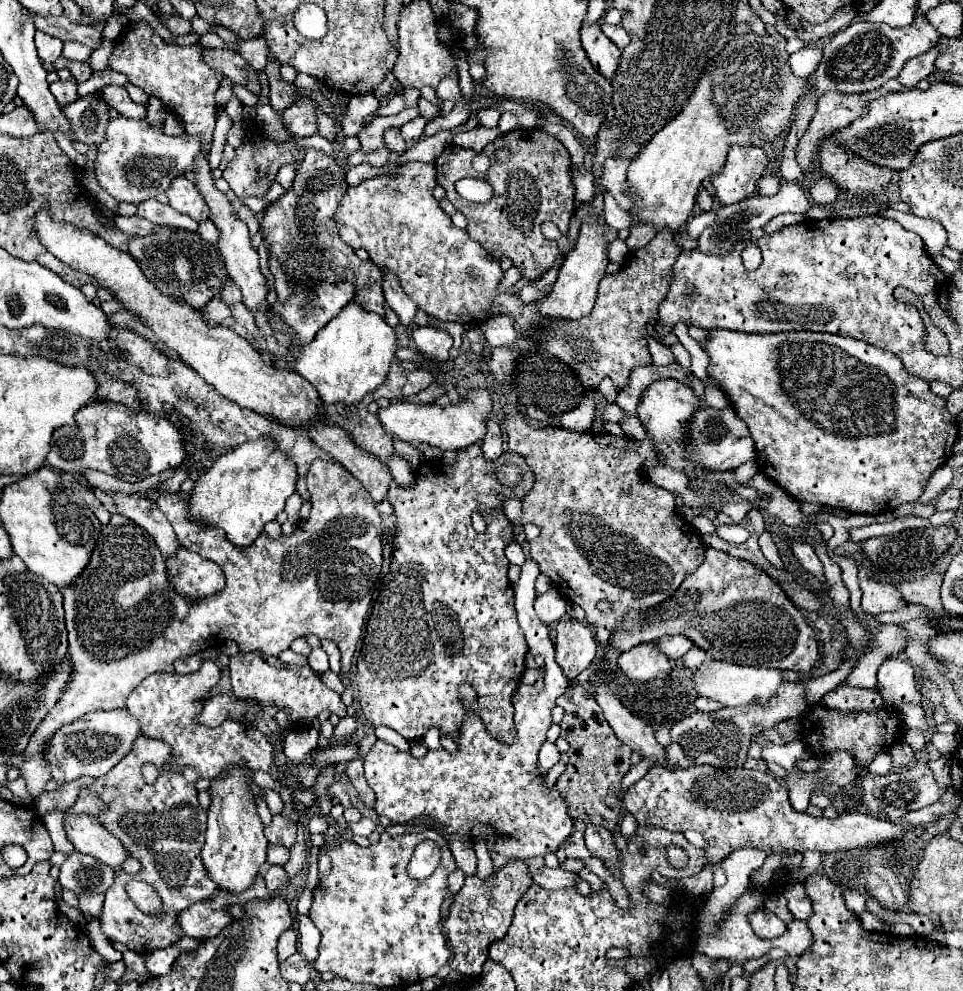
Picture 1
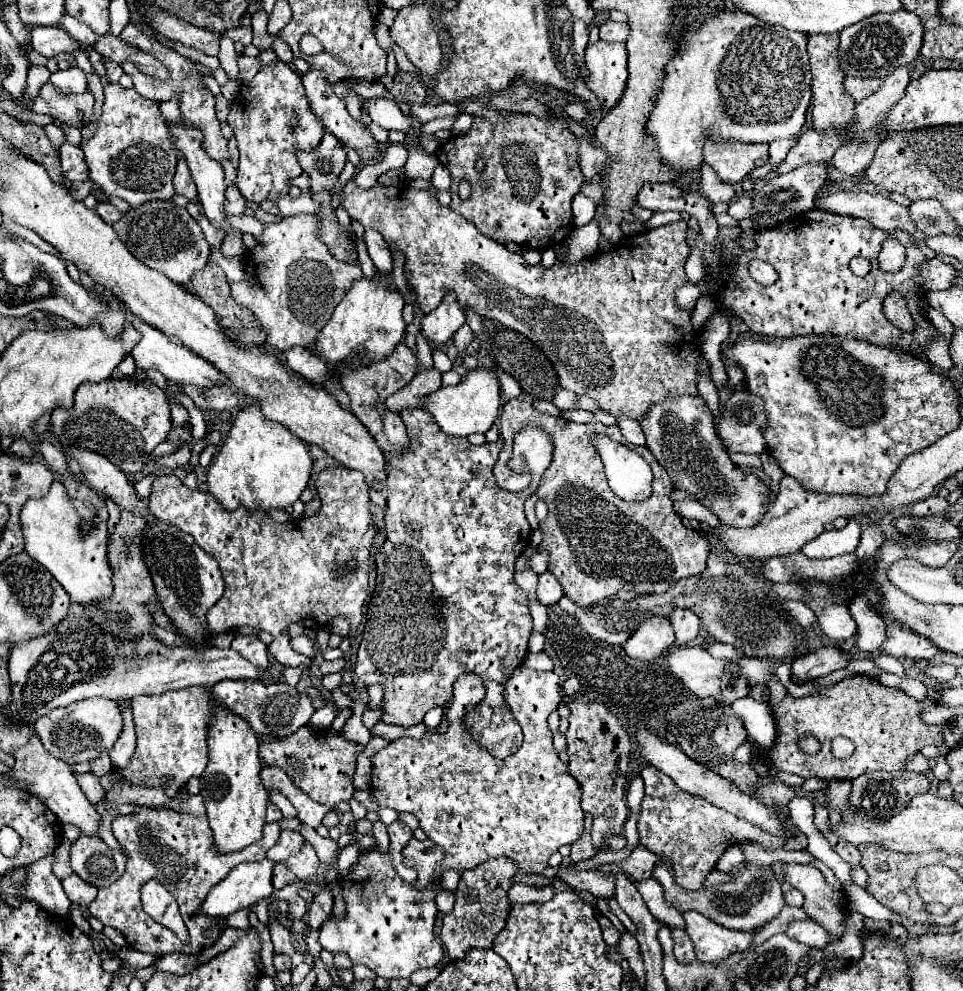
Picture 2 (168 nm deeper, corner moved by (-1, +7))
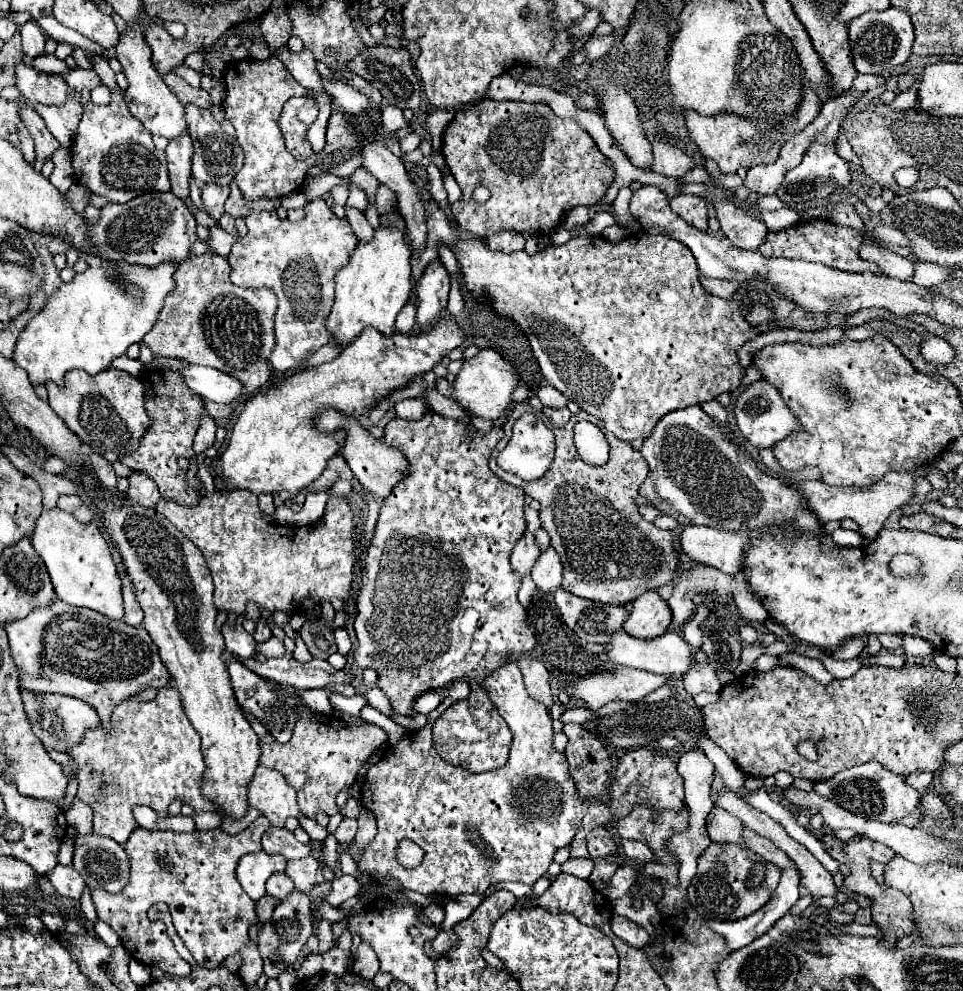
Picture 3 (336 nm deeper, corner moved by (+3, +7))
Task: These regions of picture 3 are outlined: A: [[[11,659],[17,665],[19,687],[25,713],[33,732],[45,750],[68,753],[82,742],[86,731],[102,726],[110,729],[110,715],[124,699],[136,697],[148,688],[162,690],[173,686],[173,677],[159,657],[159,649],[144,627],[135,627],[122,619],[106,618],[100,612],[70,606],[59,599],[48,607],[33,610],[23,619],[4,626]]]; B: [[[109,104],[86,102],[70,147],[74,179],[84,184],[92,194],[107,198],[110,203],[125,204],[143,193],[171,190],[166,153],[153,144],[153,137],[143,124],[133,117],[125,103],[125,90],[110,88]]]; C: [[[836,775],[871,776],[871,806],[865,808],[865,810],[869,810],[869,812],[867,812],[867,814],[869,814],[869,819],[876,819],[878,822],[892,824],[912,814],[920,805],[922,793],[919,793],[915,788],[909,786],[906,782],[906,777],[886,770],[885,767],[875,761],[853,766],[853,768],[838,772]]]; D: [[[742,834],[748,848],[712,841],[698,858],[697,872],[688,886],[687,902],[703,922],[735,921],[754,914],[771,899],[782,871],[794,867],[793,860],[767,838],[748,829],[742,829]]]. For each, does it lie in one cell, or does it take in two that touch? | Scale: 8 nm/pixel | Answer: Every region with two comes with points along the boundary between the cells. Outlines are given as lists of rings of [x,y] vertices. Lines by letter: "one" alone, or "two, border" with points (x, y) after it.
A: two, border (20, 689), (35, 693), (59, 693), (78, 697), (96, 710), (100, 717), (101, 725)
B: one
C: one
D: two, border (747, 848), (772, 863), (781, 871)

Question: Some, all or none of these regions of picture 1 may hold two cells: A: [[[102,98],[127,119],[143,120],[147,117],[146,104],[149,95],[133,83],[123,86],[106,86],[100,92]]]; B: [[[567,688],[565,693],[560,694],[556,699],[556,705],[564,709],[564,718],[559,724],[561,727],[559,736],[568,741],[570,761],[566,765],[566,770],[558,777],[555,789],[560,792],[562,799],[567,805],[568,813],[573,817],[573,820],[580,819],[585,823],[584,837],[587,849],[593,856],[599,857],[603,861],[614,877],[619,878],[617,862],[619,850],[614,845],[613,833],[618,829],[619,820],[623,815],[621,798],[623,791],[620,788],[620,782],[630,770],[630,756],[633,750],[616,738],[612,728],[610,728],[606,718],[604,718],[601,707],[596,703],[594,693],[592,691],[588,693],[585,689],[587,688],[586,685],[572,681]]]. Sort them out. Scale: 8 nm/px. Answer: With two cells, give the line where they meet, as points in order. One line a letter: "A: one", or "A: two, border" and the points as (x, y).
A: two, border (126, 86), (128, 95), (135, 102), (145, 106)
B: two, border (585, 824), (599, 824), (613, 832)

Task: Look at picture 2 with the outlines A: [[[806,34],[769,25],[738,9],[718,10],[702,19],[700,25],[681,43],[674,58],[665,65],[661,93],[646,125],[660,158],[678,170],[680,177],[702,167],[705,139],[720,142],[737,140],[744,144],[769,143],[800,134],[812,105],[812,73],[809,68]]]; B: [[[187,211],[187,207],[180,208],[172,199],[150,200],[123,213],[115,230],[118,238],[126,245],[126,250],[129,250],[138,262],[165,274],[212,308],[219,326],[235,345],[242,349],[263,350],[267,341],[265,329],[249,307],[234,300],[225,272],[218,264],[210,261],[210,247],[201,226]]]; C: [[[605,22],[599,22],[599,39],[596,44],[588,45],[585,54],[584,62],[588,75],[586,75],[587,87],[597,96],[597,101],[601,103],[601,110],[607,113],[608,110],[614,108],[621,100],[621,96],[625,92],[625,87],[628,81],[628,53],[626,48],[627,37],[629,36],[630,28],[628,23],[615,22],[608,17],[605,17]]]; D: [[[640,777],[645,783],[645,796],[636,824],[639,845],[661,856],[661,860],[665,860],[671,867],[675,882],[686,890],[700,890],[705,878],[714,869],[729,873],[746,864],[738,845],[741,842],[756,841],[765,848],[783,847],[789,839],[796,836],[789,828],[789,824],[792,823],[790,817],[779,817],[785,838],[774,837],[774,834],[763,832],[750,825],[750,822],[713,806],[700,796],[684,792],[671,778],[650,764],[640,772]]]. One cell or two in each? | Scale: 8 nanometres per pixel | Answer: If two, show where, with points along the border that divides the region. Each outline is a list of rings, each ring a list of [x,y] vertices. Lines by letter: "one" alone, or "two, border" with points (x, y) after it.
A: one
B: two, border (209, 260), (186, 283), (181, 284)
C: two, border (599, 39), (612, 41), (625, 43)
D: two, border (737, 845), (731, 845), (720, 856), (716, 861), (716, 868)

